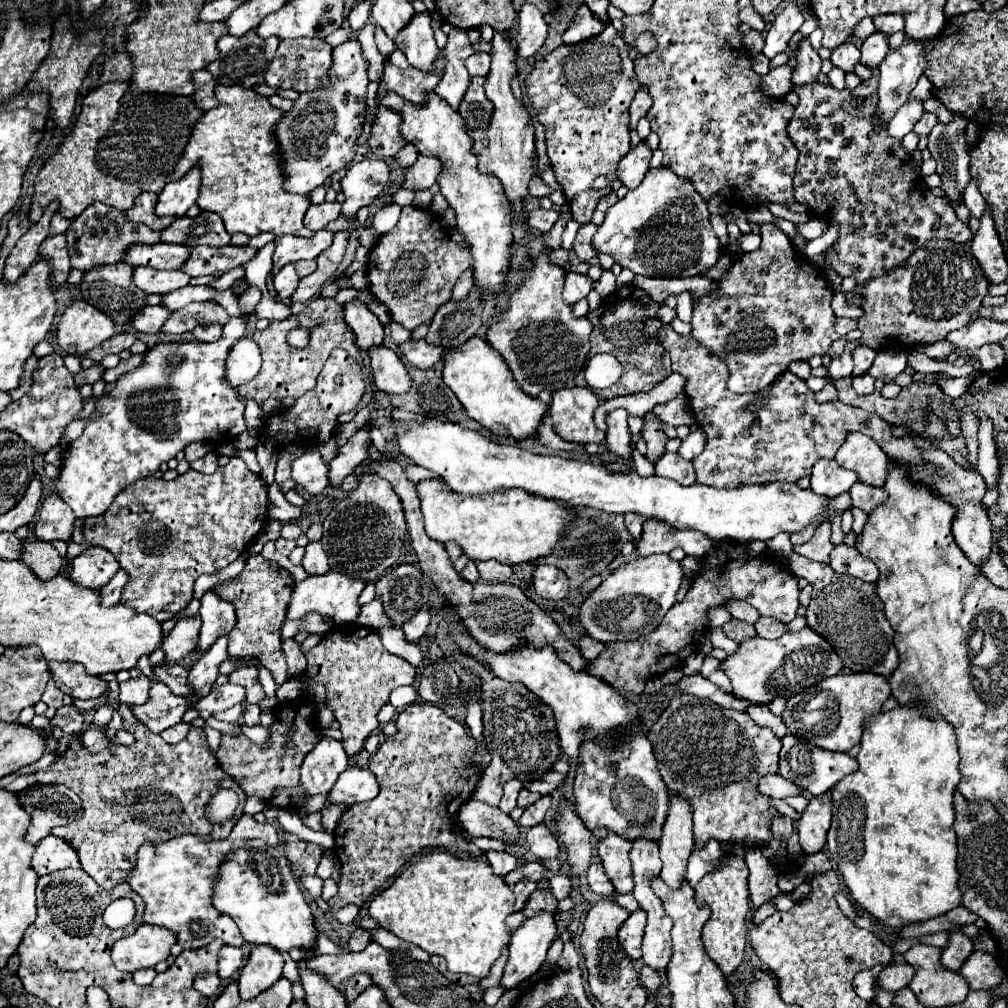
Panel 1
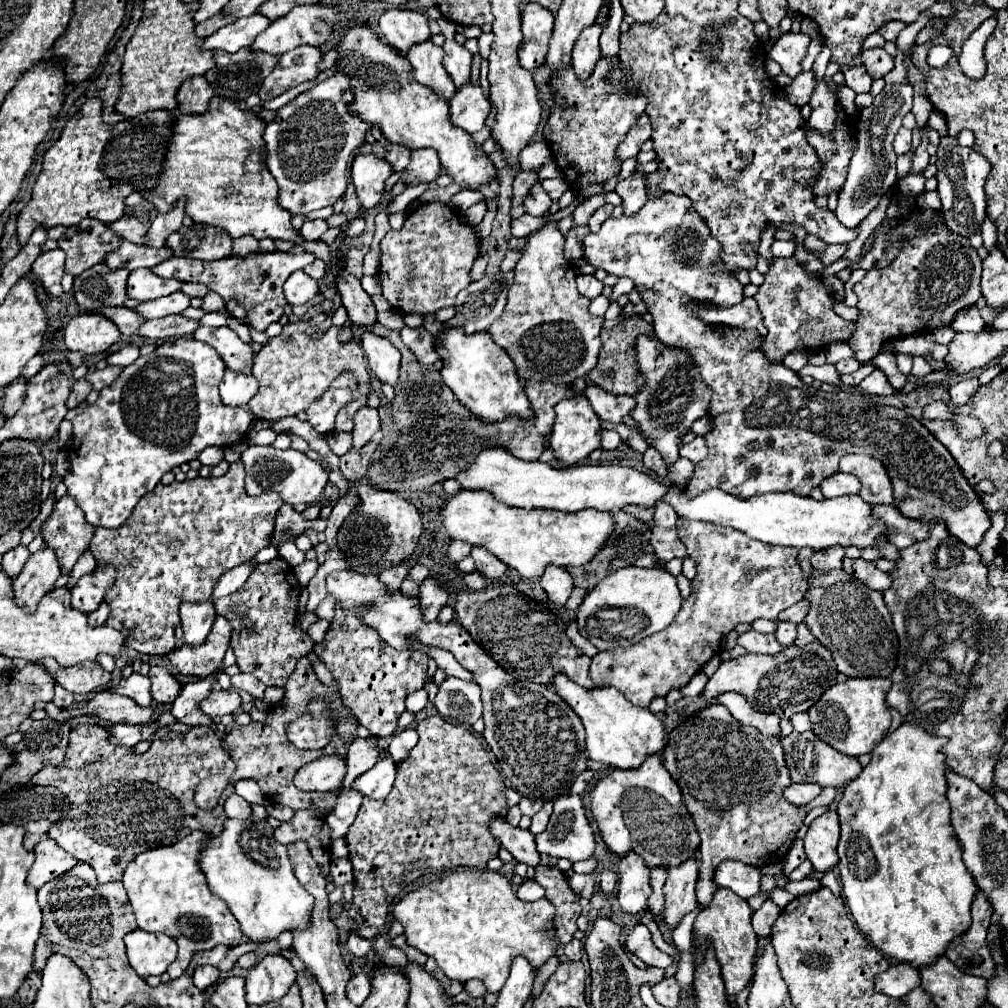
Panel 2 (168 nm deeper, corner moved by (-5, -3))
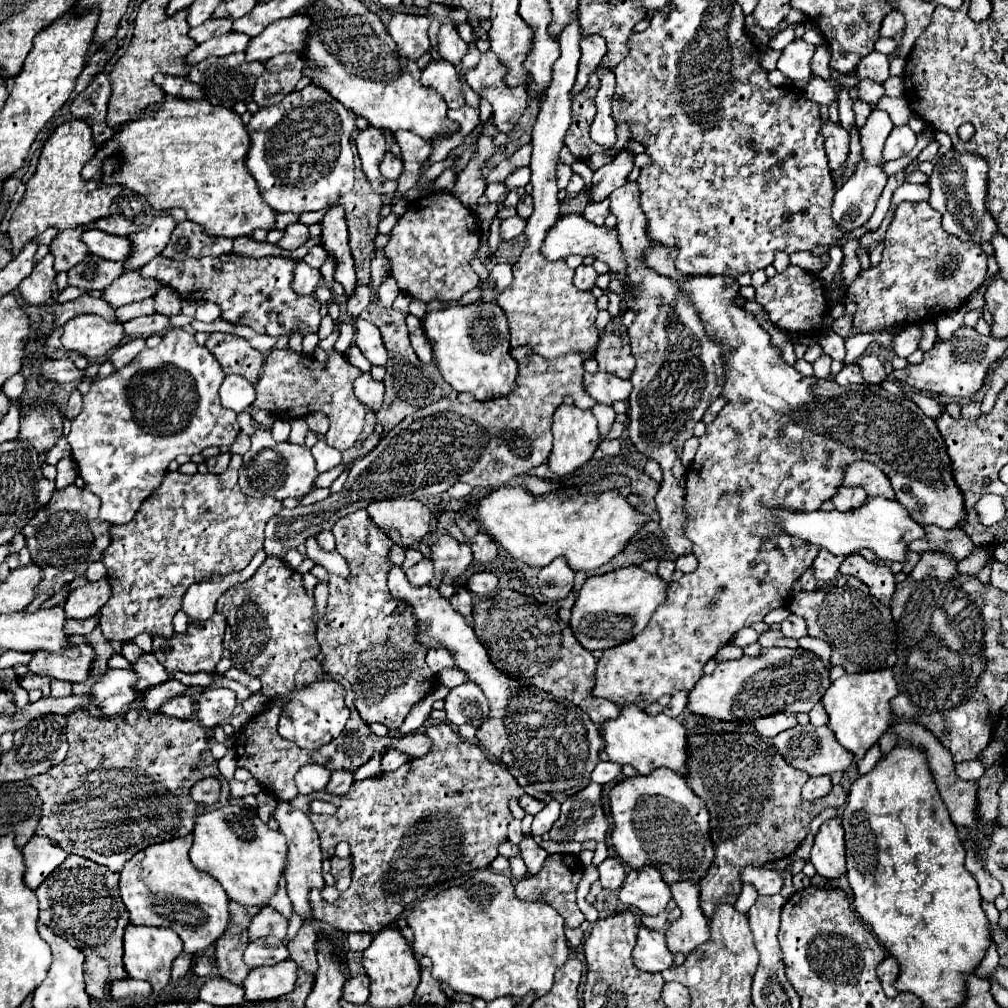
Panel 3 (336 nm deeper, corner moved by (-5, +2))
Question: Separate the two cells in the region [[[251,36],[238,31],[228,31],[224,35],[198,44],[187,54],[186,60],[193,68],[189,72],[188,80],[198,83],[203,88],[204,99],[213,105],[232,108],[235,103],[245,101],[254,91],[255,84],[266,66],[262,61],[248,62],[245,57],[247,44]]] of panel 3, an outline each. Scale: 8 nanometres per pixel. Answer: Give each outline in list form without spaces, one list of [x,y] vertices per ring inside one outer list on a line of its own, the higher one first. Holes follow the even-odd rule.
[[[228,31],[224,35],[211,37],[211,39],[198,44],[187,54],[186,60],[194,65],[198,65],[209,56],[225,56],[247,50],[247,44],[251,36],[238,31]]]
[[[244,52],[225,56],[209,56],[198,65],[194,65],[189,72],[188,80],[198,83],[203,88],[204,99],[213,105],[232,108],[235,103],[245,101],[254,91],[255,84],[266,66],[262,61],[248,62]]]

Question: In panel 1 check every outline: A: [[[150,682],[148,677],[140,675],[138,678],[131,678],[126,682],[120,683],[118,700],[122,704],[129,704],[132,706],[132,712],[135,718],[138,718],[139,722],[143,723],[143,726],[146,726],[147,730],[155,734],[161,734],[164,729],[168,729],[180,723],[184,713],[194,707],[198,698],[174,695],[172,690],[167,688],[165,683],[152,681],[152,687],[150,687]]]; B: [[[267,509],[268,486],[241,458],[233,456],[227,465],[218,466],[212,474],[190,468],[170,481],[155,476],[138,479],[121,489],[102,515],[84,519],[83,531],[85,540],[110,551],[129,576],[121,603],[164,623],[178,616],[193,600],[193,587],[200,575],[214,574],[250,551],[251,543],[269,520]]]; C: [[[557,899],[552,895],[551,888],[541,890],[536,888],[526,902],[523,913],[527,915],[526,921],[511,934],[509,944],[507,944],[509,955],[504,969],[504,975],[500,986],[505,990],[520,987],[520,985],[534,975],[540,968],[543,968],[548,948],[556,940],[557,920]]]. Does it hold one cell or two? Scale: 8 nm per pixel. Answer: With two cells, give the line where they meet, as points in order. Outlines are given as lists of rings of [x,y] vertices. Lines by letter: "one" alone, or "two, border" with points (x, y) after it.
A: two, border (150, 687), (149, 698), (145, 702), (132, 706)
B: one
C: two, border (555, 914), (547, 910), (539, 910), (527, 916)

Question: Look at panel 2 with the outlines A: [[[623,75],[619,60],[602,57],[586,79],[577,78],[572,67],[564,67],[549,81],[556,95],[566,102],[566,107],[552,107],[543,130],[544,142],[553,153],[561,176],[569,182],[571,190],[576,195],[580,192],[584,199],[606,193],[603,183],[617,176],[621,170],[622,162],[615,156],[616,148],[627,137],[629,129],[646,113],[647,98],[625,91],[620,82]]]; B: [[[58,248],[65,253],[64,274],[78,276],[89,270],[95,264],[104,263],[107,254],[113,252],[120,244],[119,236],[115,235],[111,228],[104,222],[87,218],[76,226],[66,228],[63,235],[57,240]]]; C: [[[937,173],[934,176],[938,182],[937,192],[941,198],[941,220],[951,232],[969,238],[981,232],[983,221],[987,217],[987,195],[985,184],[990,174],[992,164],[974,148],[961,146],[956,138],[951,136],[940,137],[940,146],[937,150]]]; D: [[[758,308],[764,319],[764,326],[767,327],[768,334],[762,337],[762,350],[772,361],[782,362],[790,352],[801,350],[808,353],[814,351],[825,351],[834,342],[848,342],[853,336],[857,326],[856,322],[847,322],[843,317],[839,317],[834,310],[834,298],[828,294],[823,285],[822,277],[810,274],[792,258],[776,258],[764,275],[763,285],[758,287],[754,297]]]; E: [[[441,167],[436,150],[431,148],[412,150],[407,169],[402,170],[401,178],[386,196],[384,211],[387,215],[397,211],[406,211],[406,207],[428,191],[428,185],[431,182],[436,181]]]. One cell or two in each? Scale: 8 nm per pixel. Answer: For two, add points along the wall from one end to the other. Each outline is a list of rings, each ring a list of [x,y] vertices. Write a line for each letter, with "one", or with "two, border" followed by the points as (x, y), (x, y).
A: one
B: one
C: one
D: one
E: two, border (428, 184), (418, 183), (416, 185), (409, 185), (393, 201), (386, 202)

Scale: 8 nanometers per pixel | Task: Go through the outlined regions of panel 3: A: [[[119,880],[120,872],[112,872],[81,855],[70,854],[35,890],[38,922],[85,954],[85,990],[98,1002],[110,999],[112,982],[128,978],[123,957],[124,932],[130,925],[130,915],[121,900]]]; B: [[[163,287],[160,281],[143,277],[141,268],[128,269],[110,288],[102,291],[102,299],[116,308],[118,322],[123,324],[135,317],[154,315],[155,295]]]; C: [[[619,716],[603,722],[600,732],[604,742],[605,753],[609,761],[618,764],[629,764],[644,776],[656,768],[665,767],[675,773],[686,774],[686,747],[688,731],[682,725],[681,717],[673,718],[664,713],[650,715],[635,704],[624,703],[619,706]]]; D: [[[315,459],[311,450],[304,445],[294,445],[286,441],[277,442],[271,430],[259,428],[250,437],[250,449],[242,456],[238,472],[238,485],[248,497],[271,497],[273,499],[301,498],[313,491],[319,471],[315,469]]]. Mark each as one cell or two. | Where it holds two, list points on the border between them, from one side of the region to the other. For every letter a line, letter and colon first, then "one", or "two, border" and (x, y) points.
A: one
B: two, border (154, 297), (151, 296), (138, 301), (128, 302), (116, 308)
C: one
D: one

